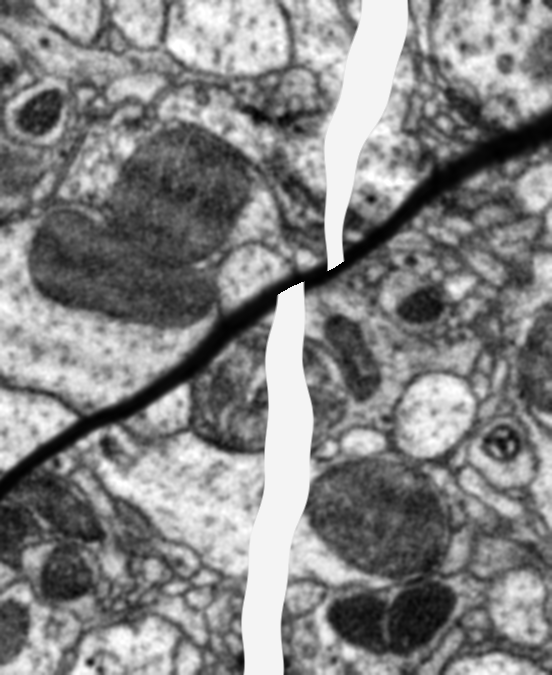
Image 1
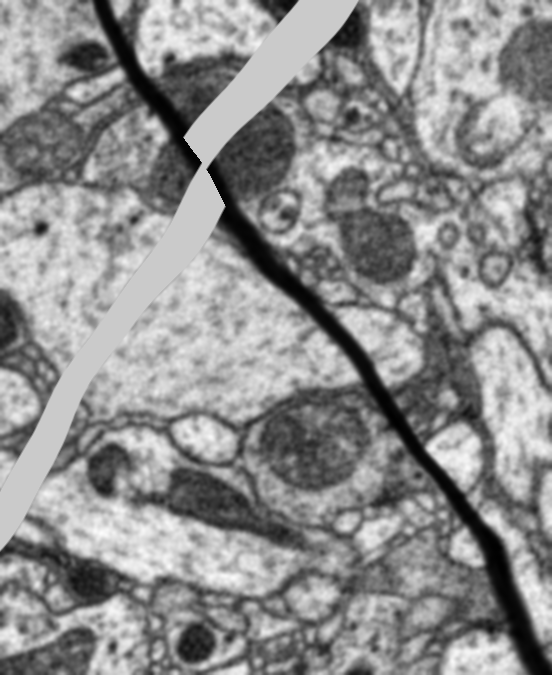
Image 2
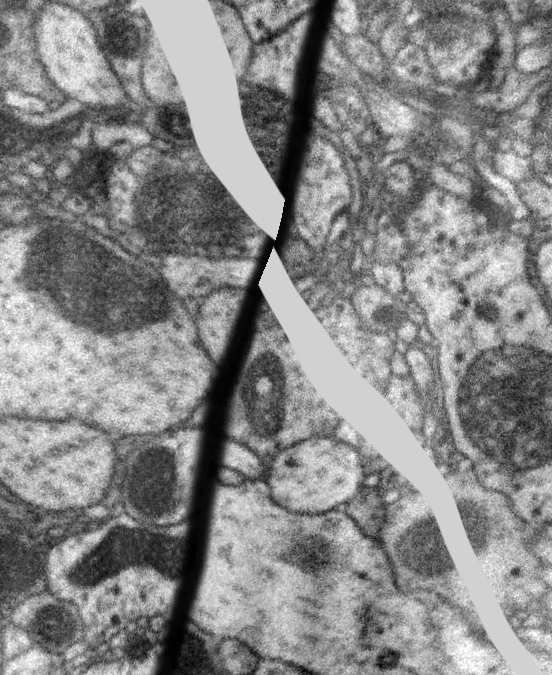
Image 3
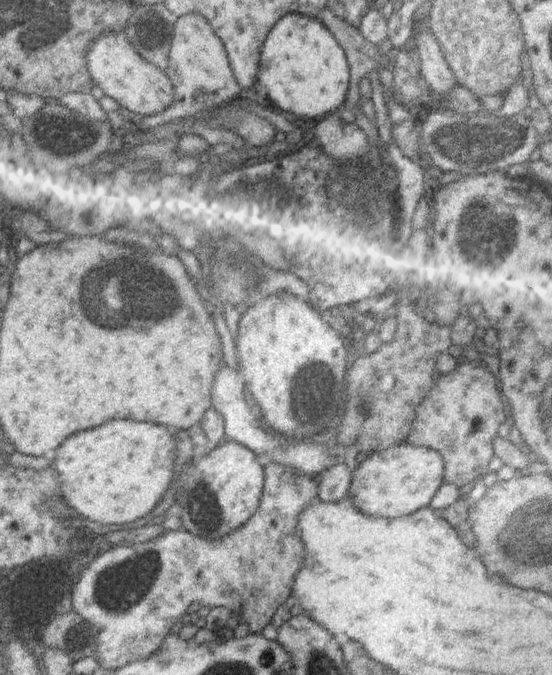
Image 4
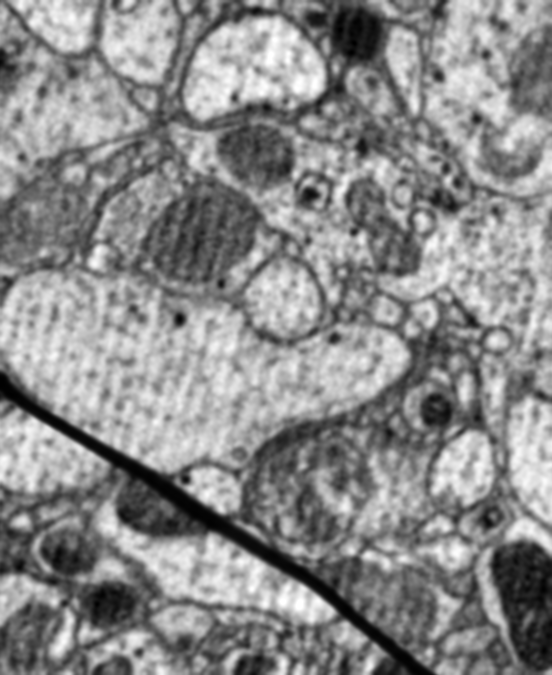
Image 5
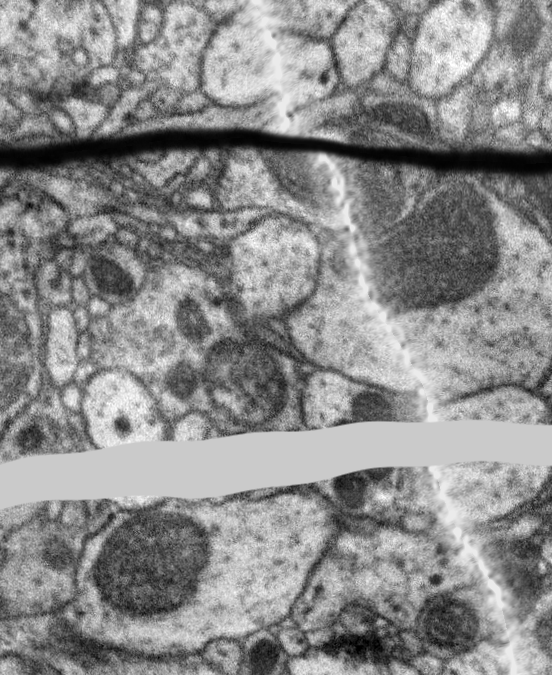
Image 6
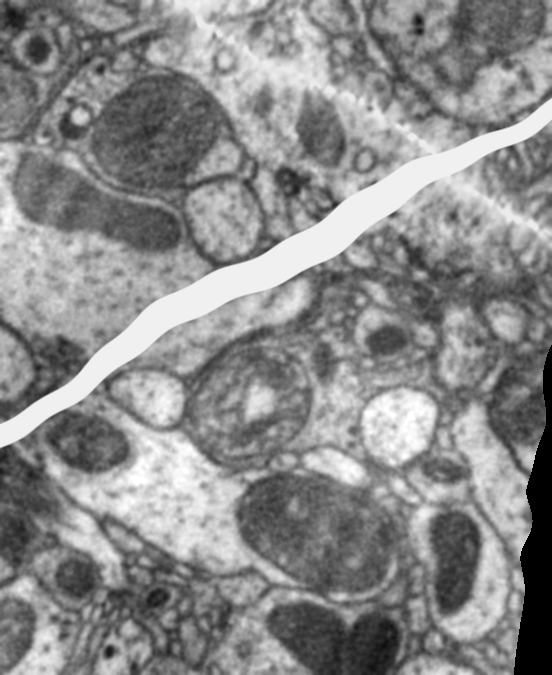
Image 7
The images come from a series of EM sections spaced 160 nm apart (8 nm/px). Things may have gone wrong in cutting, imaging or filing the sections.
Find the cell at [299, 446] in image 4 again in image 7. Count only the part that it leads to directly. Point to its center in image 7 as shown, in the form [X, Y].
[334, 465]

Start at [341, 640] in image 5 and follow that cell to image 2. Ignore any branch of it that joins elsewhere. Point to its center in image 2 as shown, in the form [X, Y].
[312, 597]

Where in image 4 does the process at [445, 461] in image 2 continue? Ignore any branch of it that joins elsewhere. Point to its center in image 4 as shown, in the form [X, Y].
[388, 484]

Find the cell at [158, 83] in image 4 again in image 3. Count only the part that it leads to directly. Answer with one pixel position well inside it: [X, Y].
[65, 39]

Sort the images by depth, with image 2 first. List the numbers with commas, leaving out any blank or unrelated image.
2, 5, 7, 1, 6, 3, 4

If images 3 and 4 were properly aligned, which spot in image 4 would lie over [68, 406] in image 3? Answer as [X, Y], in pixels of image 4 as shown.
[120, 407]

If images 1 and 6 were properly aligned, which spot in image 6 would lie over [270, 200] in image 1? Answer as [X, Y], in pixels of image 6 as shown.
[255, 160]

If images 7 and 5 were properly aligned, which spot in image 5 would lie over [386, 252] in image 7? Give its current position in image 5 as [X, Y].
[434, 305]

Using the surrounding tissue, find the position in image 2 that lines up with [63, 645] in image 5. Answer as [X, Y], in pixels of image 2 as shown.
[35, 618]

